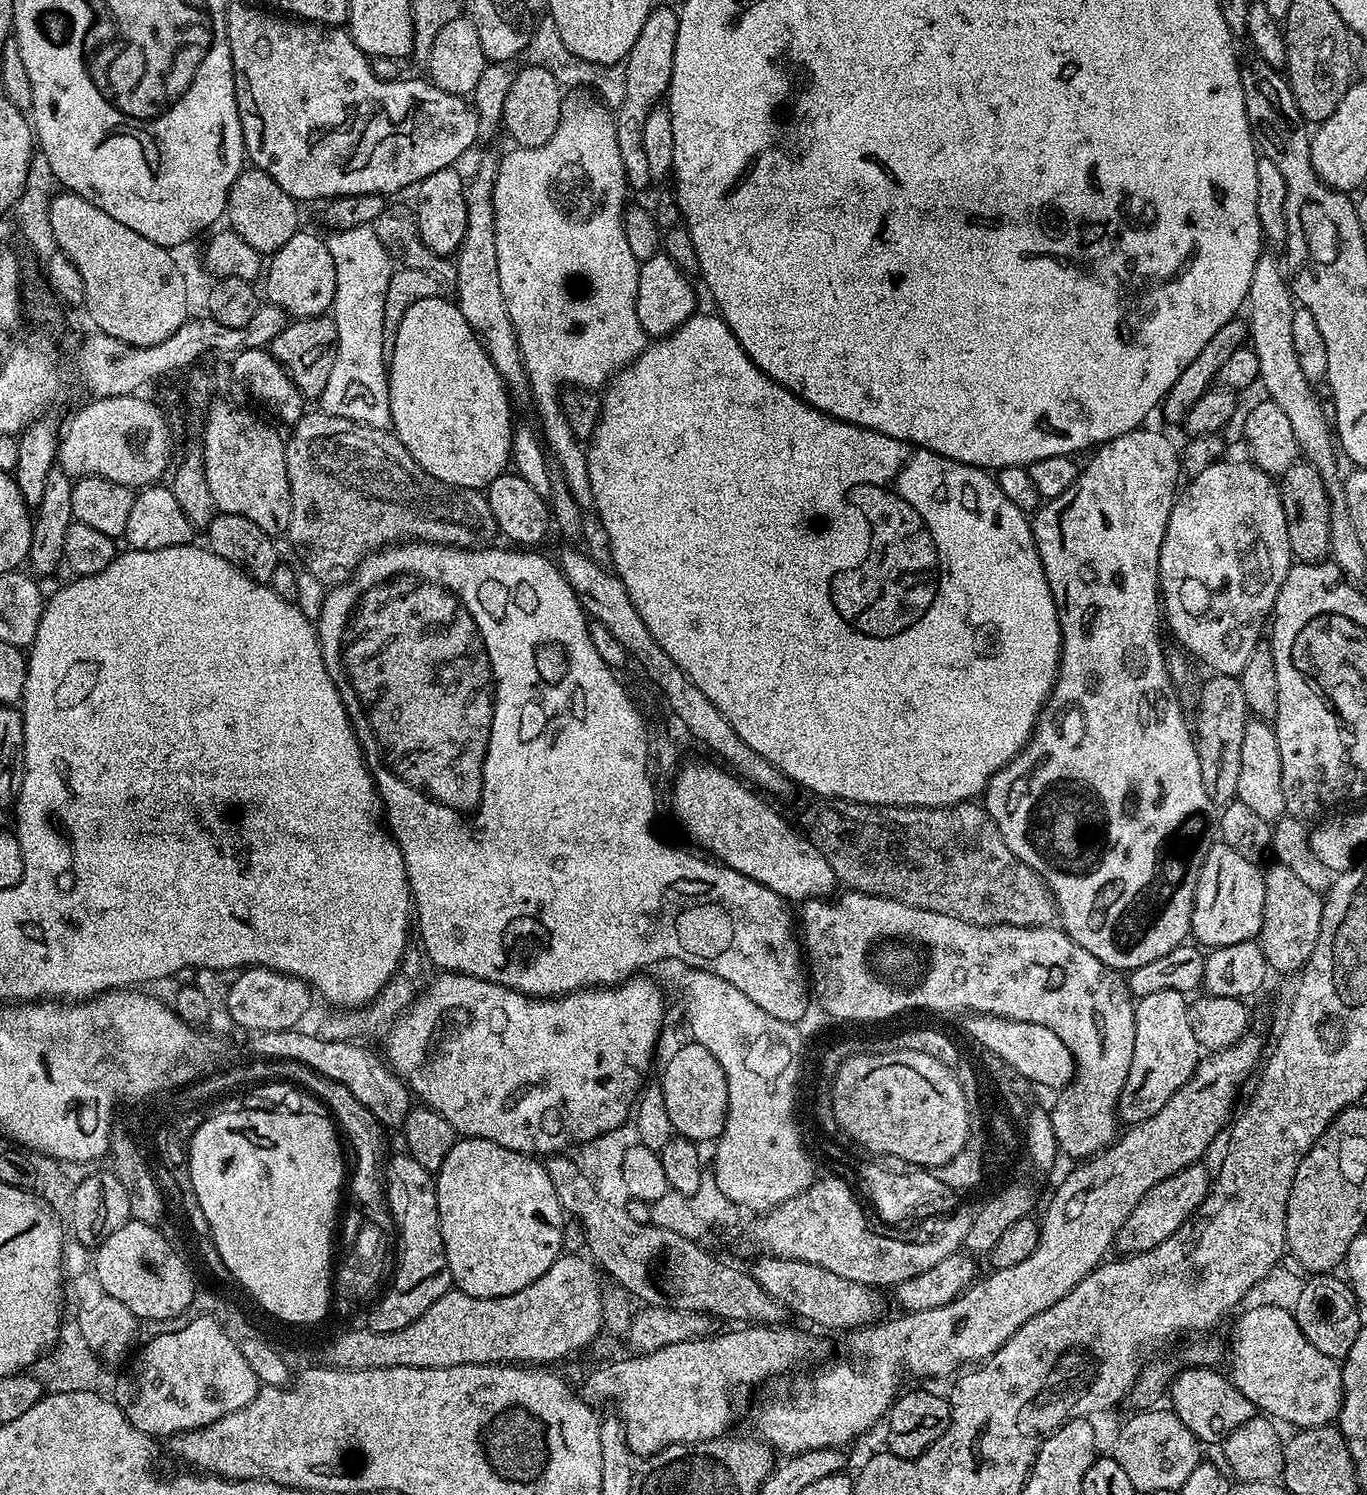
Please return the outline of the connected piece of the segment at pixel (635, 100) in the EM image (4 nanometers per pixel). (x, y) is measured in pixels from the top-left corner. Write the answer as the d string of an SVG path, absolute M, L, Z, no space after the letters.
M653 7L652 12L642 25L642 31L634 41L627 60L626 98L620 108L615 109L616 133L618 134L618 151L622 154L622 166L626 170L626 178L633 189L647 189L650 184L649 163L646 162L645 147L642 144L643 126L649 109L657 107L656 100L668 91L674 70L674 46L678 38L678 22L680 17L677 9Z

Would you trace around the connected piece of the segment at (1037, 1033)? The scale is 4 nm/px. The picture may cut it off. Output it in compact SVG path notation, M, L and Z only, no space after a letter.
M979 1014L969 1015L965 1020L968 1020L964 1024L965 1030L980 1043L979 1047L993 1051L1004 1063L1018 1070L1018 1073L1028 1080L1029 1085L1041 1084L1044 1088L1059 1090L1067 1086L1076 1075L1076 1063L1070 1050L1066 1050L1062 1038L1058 1038L1054 1030L1046 1030L1046 1026Z

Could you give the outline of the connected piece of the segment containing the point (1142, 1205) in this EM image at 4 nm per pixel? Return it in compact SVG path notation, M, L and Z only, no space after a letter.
M1200 1162L1192 1164L1178 1174L1158 1182L1158 1186L1146 1190L1146 1194L1142 1194L1142 1202L1138 1202L1134 1210L1130 1210L1130 1218L1122 1222L1122 1230L1118 1230L1116 1235L1115 1251L1118 1250L1117 1253L1120 1254L1149 1252L1154 1250L1154 1246L1166 1242L1166 1238L1170 1238L1170 1234L1174 1234L1178 1226L1187 1224L1202 1206L1212 1186L1213 1177L1210 1172L1208 1176L1204 1166Z

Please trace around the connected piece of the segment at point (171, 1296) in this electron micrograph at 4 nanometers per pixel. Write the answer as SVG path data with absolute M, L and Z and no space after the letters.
M136 1221L114 1230L95 1249L95 1283L103 1288L106 1296L118 1298L141 1321L163 1320L169 1322L174 1315L184 1315L191 1309L189 1300L189 1278L183 1264L172 1257L172 1248L164 1245L164 1240L156 1237L156 1232L148 1231Z

